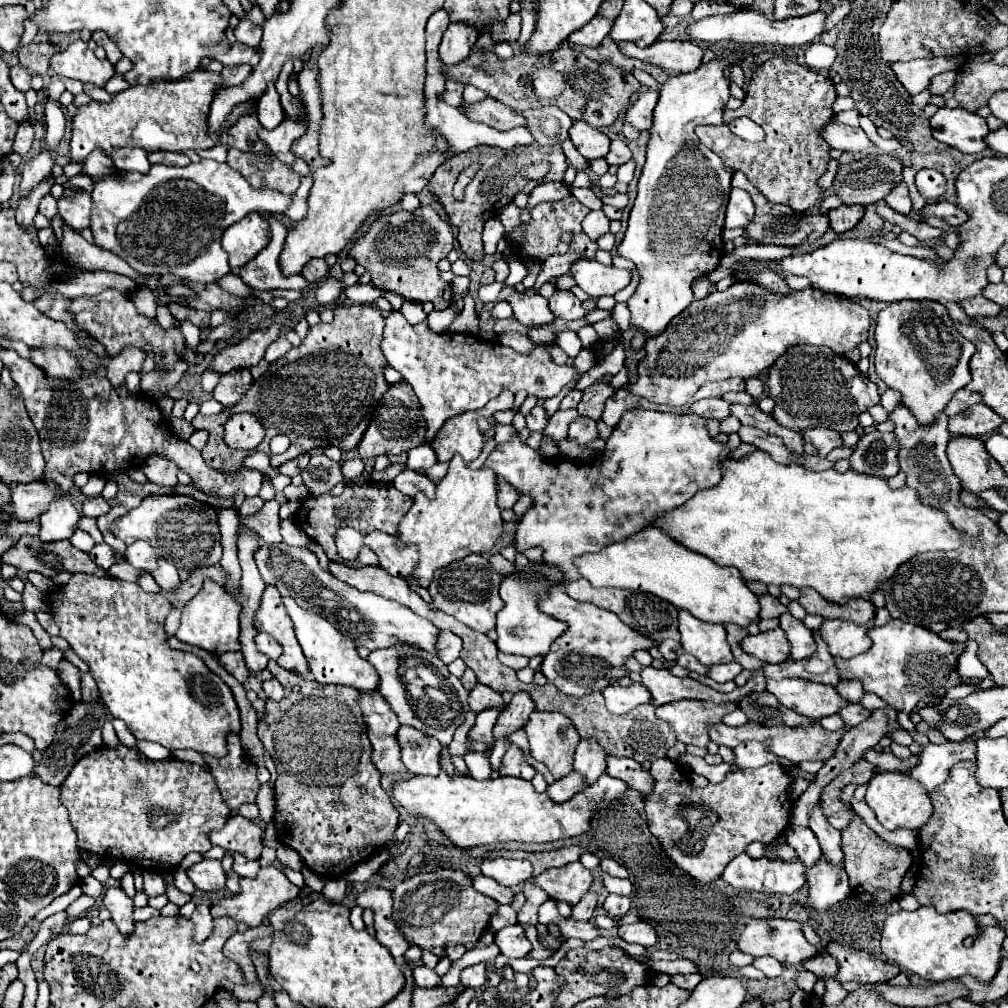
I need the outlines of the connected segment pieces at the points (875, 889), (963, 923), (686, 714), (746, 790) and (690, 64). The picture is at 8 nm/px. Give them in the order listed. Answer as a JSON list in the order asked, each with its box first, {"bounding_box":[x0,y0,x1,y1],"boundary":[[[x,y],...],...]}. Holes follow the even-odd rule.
[{"bounding_box":[842,814,912,903],"boundary":[[[853,814],[852,821],[846,829],[842,829],[842,851],[844,851],[844,867],[850,879],[850,887],[856,893],[872,893],[878,897],[878,903],[888,903],[900,895],[900,881],[908,873],[912,865],[910,851],[904,847],[896,847],[878,837],[866,823]]]},{"bounding_box":[882,907,1004,983],"boundary":[[[918,907],[916,911],[896,911],[886,917],[882,929],[882,953],[896,965],[918,973],[922,979],[940,983],[948,979],[958,979],[970,975],[976,981],[988,983],[994,979],[1002,959],[1002,941],[1004,931],[1000,927],[986,927],[978,935],[976,919],[970,913],[952,911],[938,913],[934,907]],[[974,937],[972,947],[964,947],[962,941]]]},{"bounding_box":[656,699,738,747],"boundary":[[[686,699],[686,701],[676,701],[670,705],[660,705],[656,709],[658,717],[670,721],[678,733],[678,741],[690,743],[696,747],[706,747],[710,743],[706,727],[710,723],[722,721],[724,715],[736,711],[738,705],[734,701],[728,703],[704,703],[696,699]]]},{"bounding_box":[644,757,792,885],"boundary":[[[666,757],[652,761],[650,775],[654,787],[650,795],[644,797],[650,833],[676,867],[698,883],[706,885],[718,879],[722,869],[740,855],[748,843],[772,843],[788,827],[792,807],[788,799],[790,775],[778,763],[730,771],[722,783],[710,783],[702,789],[694,787],[688,773]]]},{"bounding_box":[618,41,702,73],"boundary":[[[654,41],[648,47],[638,47],[634,43],[618,43],[618,49],[626,57],[642,59],[648,63],[654,63],[662,69],[672,69],[678,73],[694,71],[702,63],[702,47],[696,45],[694,41]]]}]

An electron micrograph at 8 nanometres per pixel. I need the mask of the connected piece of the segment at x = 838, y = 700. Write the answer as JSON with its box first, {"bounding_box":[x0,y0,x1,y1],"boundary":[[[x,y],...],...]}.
{"bounding_box":[766,679,848,719],"boundary":[[[768,679],[766,689],[776,695],[782,705],[818,719],[838,713],[848,703],[834,687],[810,683],[804,679]]]}

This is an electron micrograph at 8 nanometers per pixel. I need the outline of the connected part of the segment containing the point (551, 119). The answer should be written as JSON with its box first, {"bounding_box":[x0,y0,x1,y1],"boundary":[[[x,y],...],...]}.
{"bounding_box":[522,107,574,145],"boundary":[[[536,107],[522,113],[526,113],[528,129],[540,145],[554,145],[568,139],[568,129],[574,123],[566,113],[554,107]]]}

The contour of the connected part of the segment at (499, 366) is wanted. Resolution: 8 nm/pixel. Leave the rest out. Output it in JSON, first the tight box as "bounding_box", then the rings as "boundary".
{"bounding_box":[380,311,580,439],"boundary":[[[400,311],[386,317],[380,349],[402,377],[412,385],[426,423],[426,437],[434,439],[438,429],[454,415],[482,409],[490,399],[498,397],[504,389],[518,393],[526,391],[536,399],[558,395],[572,379],[580,375],[574,365],[558,365],[550,357],[550,345],[536,343],[530,353],[518,353],[498,341],[484,341],[468,333],[432,333],[426,320],[410,325]]]}

